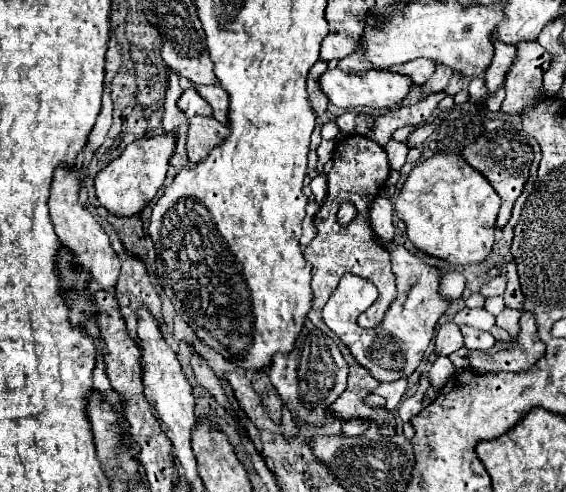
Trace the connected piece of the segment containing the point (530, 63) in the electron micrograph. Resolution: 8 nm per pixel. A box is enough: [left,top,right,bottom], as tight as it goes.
[502,42,550,114]

